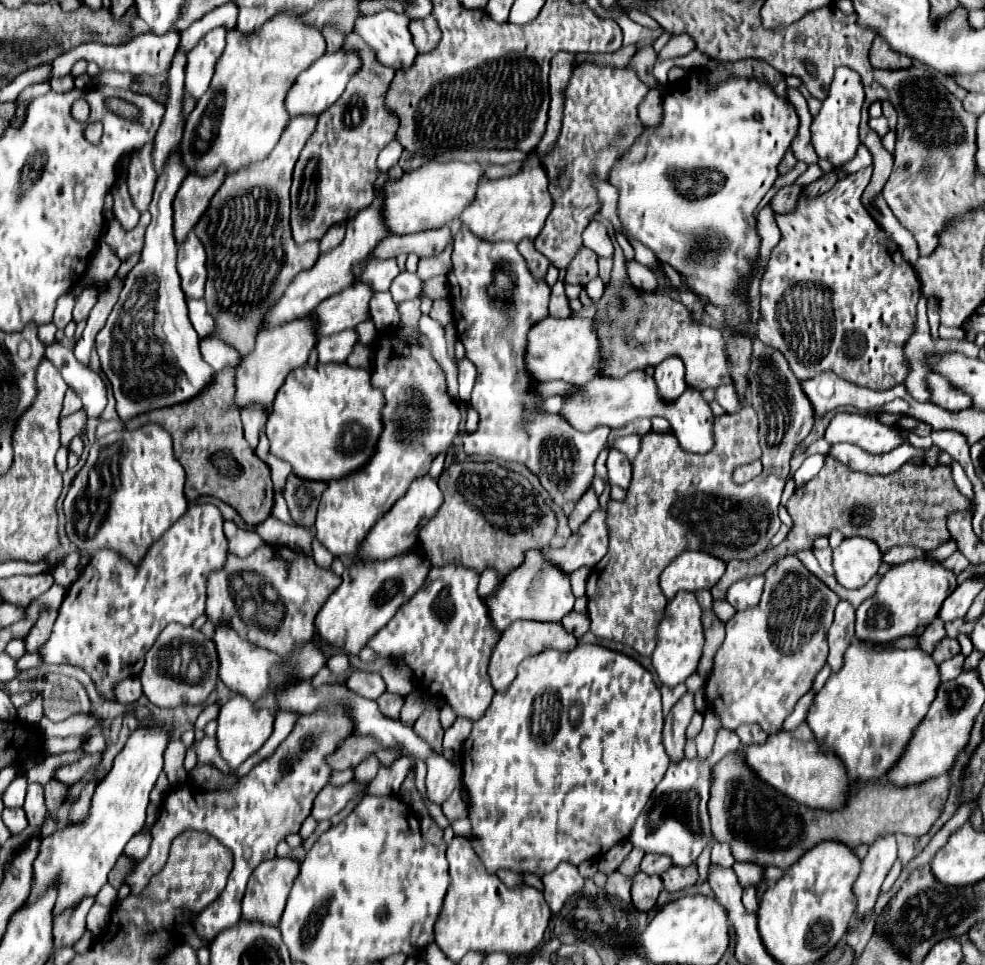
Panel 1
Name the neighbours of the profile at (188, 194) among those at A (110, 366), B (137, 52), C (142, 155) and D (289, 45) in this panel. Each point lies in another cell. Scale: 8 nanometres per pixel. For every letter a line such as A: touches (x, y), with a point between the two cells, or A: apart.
A: touches (173, 210)
B: apart
C: apart
D: touches (209, 174)

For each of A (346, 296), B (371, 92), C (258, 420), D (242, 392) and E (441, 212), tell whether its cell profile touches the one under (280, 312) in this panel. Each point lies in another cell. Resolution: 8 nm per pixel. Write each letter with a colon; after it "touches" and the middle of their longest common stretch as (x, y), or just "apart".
A: touches (334, 294)
B: touches (372, 197)
C: apart
D: touches (286, 322)
E: touches (381, 209)

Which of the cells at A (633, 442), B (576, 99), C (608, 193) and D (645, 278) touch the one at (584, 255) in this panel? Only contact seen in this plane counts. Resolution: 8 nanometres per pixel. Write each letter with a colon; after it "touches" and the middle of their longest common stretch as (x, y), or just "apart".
A: apart
B: touches (572, 257)
C: apart
D: apart

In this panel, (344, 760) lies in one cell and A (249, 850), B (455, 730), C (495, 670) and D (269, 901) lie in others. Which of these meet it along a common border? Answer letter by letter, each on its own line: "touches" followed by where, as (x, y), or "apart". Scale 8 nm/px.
A: touches (335, 750)
B: apart
C: apart
D: apart

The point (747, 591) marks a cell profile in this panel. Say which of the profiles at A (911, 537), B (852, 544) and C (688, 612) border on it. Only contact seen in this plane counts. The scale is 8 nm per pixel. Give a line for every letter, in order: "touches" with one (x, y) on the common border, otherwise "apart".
A: touches (739, 580)
B: apart
C: apart

